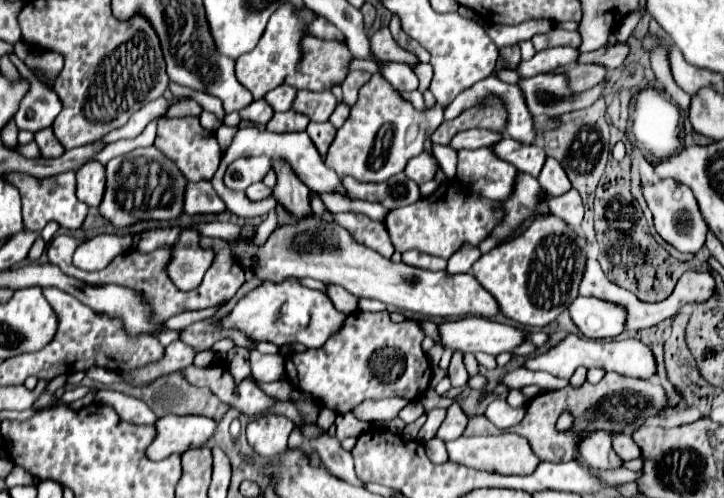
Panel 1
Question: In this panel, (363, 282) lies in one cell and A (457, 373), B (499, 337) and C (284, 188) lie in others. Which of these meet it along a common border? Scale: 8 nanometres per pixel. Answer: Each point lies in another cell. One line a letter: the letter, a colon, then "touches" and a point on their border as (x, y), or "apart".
A: apart
B: touches (468, 315)
C: touches (304, 215)

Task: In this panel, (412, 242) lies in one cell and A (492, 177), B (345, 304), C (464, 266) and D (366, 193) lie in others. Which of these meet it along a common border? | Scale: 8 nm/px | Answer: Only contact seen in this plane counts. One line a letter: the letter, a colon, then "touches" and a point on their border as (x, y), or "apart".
A: touches (477, 190)
B: apart
C: touches (462, 246)
D: touches (405, 205)

